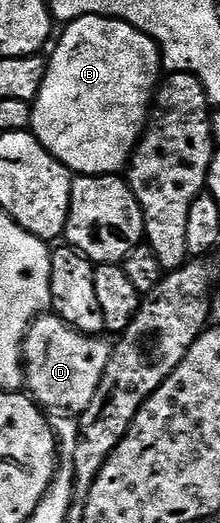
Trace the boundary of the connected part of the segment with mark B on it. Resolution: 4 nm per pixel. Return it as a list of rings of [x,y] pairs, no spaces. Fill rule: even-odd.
[[[81,16],[69,21],[65,25],[62,37],[53,45],[54,53],[46,60],[46,73],[44,82],[40,86],[38,95],[32,101],[32,122],[29,131],[41,142],[47,151],[51,153],[60,163],[70,170],[71,173],[83,176],[112,176],[121,173],[130,163],[130,157],[134,154],[134,149],[138,147],[139,140],[142,139],[143,132],[146,131],[146,122],[150,118],[150,110],[154,102],[154,97],[160,87],[160,81],[164,76],[162,66],[162,51],[158,48],[158,43],[148,34],[136,30],[123,20],[114,20],[110,16]]]

